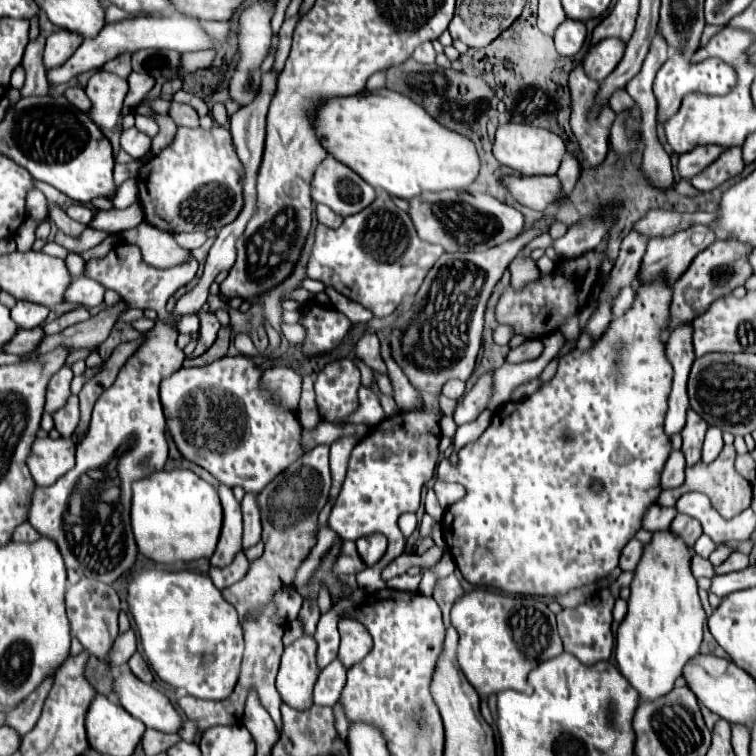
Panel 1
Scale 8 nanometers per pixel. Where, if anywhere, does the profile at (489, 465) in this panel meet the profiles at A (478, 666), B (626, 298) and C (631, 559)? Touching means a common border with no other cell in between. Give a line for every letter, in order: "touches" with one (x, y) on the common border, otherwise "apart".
A: touches (509, 593)
B: touches (630, 307)
C: touches (622, 549)

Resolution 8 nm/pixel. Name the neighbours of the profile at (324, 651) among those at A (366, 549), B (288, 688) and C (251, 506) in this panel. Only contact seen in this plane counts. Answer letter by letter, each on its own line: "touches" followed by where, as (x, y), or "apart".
A: apart
B: touches (316, 652)
C: apart

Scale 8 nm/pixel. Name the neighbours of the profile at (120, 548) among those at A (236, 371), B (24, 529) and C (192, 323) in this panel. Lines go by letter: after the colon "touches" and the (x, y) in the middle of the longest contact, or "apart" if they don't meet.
A: touches (159, 396)
B: touches (33, 527)
C: touches (174, 328)

